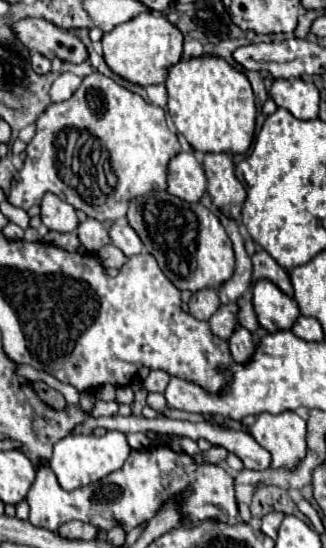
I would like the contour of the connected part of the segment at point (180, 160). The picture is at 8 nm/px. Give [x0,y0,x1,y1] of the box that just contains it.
[168,151,206,201]

